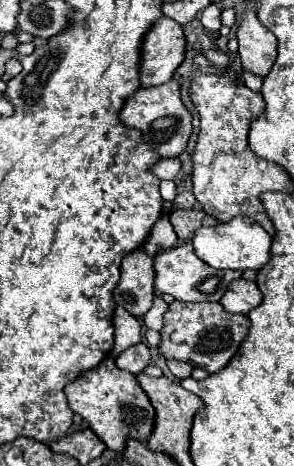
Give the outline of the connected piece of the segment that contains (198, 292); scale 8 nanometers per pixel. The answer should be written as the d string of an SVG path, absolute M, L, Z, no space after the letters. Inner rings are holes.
M189 242L163 250L155 256L155 290L161 294L171 294L181 302L219 302L227 286L233 280L241 278L241 274L243 272L239 270L217 270L207 266L205 262L201 262L201 258L197 258Z

